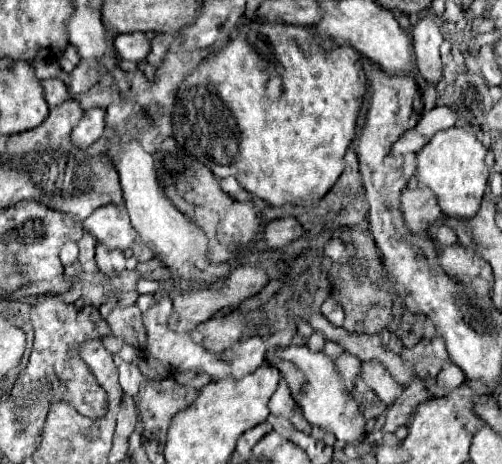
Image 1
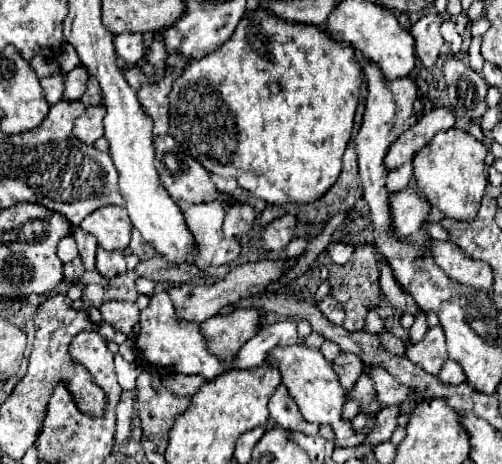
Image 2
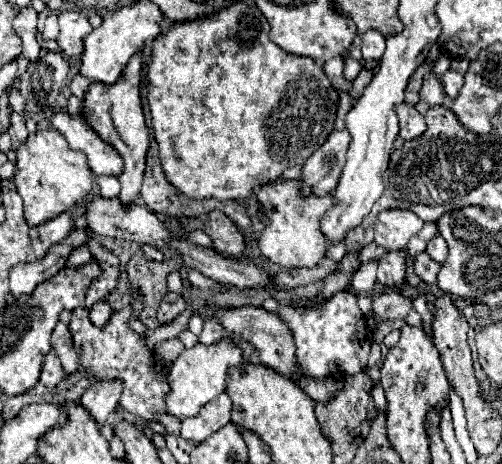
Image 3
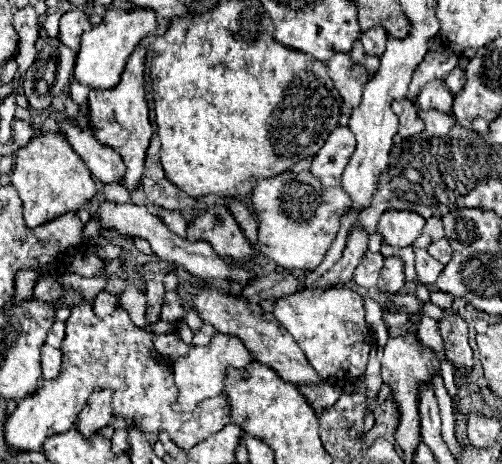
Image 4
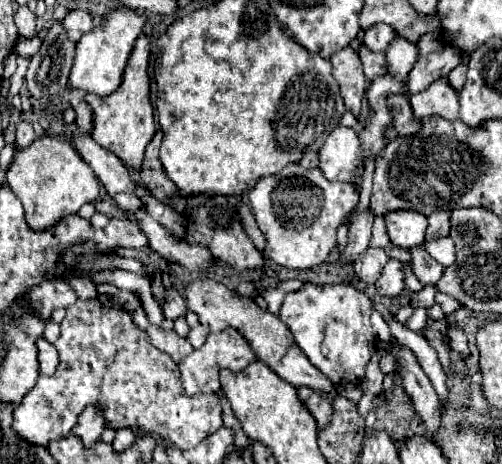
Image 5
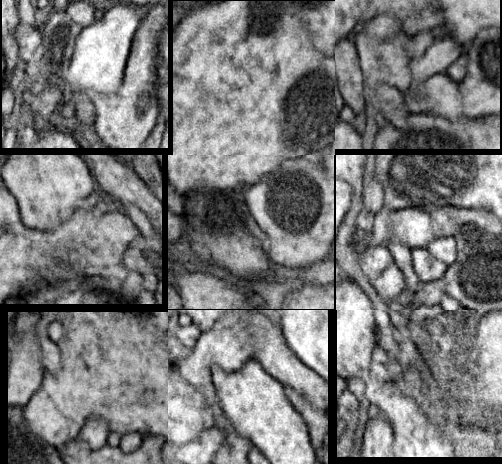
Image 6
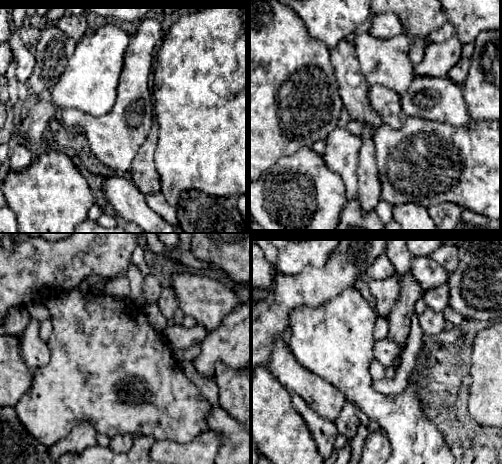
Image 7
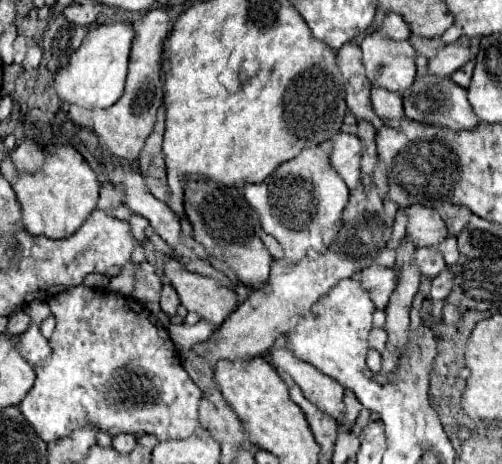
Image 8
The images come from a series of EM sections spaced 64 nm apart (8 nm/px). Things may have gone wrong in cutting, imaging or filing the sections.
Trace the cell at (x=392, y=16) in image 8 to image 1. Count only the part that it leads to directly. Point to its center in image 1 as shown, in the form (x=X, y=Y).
(x=133, y=47)

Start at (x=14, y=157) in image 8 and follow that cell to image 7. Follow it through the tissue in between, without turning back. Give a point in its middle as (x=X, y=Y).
(x=22, y=159)

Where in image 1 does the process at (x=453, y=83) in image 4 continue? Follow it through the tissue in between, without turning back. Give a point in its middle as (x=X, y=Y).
(x=55, y=93)

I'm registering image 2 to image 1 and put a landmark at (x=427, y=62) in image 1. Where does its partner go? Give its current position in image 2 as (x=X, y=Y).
(x=427, y=62)

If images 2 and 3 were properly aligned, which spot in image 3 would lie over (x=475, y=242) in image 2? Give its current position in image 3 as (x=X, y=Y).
(x=26, y=242)

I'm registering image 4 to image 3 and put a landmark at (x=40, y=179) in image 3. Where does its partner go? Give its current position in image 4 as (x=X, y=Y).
(x=40, y=179)

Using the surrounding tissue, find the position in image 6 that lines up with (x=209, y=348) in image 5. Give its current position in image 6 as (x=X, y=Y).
(x=202, y=348)

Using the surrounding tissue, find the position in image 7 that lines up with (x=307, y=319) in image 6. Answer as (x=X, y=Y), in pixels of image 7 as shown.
(x=315, y=328)

